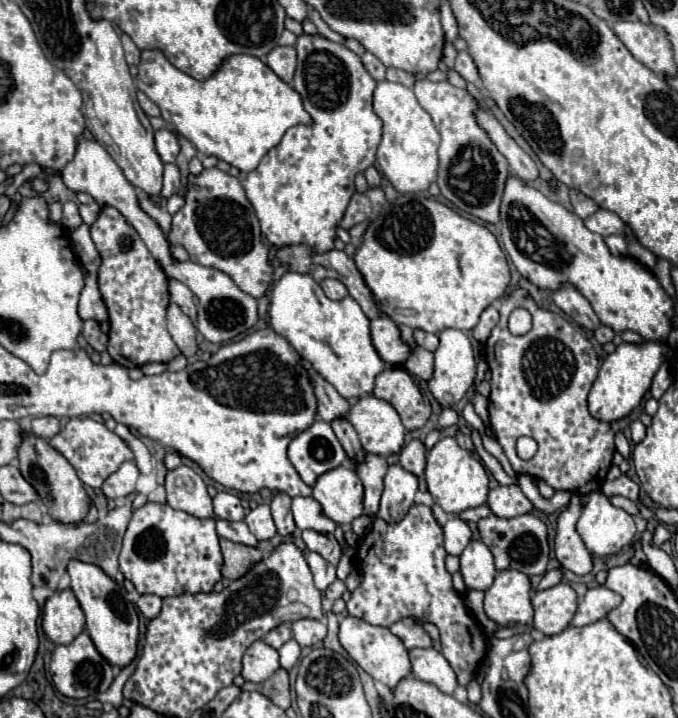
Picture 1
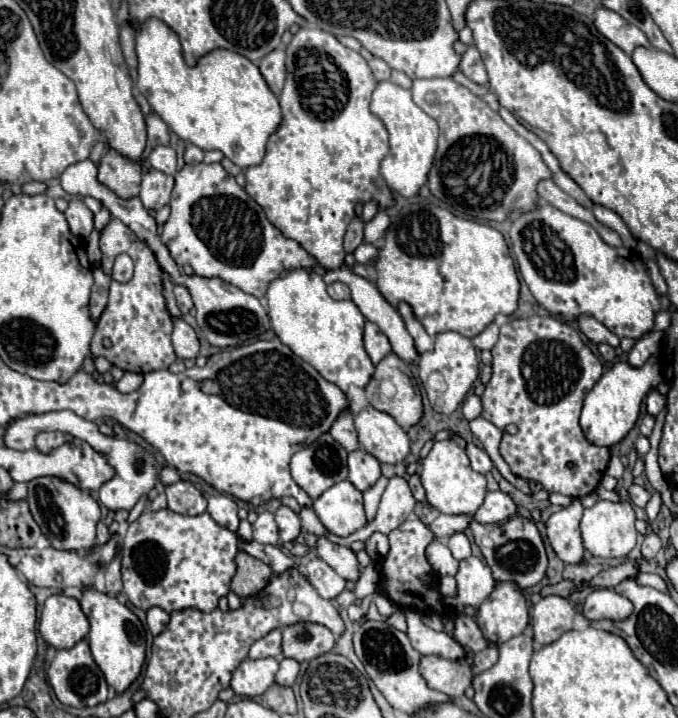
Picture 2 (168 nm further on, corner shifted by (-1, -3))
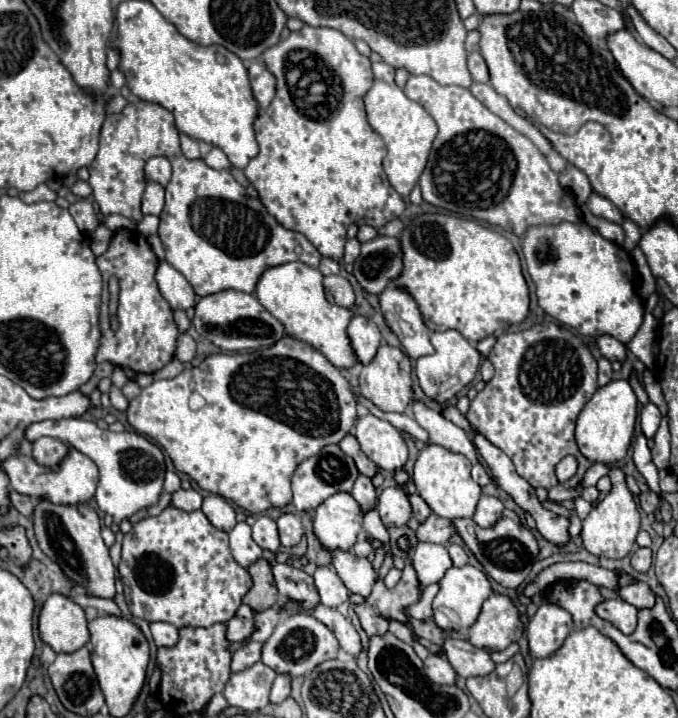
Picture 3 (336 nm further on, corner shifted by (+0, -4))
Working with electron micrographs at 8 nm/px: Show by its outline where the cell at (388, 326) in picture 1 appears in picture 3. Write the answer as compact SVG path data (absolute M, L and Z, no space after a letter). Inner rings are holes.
M356 315L350 319L346 333L354 349L356 361L362 365L368 365L368 361L372 361L372 357L376 355L376 349L382 345L382 335L378 327L368 317Z

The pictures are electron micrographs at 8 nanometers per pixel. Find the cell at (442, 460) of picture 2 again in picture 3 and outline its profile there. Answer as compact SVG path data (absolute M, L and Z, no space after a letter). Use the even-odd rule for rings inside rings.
M426 445L414 465L414 485L420 497L428 503L428 507L446 519L472 517L476 511L476 503L480 499L480 485L470 477L470 461L464 455L452 453L440 445Z

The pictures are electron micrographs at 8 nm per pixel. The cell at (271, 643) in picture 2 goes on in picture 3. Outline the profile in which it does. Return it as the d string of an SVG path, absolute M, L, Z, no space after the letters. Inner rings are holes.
M250 641L244 647L240 647L238 651L234 651L232 653L232 665L230 665L232 673L238 673L238 671L258 663L260 661L260 649L262 649L262 643Z

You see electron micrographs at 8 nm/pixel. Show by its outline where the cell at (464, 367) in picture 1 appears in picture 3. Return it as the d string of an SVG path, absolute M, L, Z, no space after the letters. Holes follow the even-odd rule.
M454 329L442 331L442 333L432 333L432 345L434 345L436 353L418 359L416 375L420 379L420 387L424 389L424 393L430 399L434 399L438 403L446 403L448 399L452 399L458 391L462 391L476 377L482 355L476 351L476 347L470 341L466 341Z

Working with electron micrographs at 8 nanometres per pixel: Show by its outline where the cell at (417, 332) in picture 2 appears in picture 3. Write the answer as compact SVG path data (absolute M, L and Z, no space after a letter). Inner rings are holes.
M390 285L380 295L380 309L386 325L400 339L408 357L418 359L434 353L434 347L430 343L430 329L426 327L414 297L406 289Z

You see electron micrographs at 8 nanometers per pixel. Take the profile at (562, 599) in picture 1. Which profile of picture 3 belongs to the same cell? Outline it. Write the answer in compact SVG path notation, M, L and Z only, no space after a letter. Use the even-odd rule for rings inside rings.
M542 603L526 629L530 655L532 657L552 655L562 647L564 639L570 635L572 629L574 629L572 617L566 609L552 603Z

